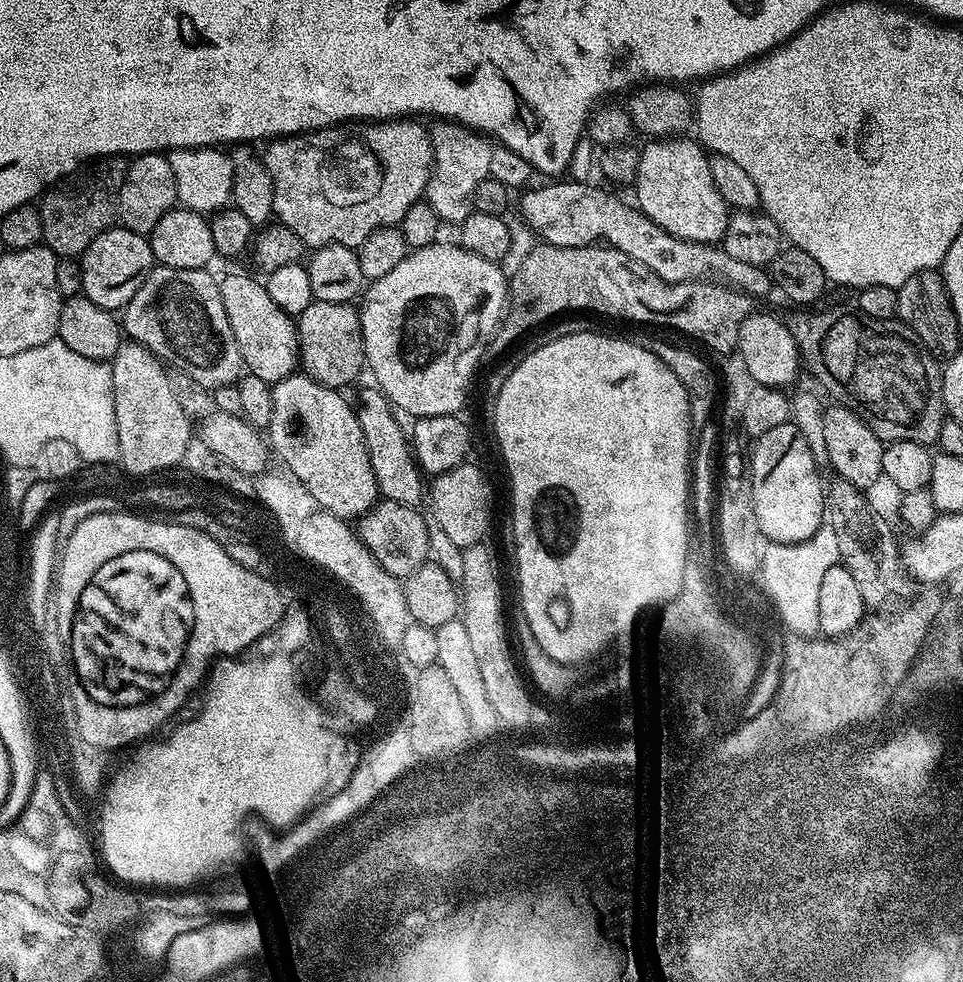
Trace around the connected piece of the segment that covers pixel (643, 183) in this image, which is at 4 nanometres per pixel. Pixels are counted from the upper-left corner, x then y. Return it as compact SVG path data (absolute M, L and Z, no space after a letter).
M684 134L671 138L652 138L645 148L639 149L640 161L636 171L634 189L641 212L644 212L662 230L674 234L679 240L699 244L716 244L723 241L727 232L730 209L714 186L714 174L710 174L709 153L695 139L687 140Z

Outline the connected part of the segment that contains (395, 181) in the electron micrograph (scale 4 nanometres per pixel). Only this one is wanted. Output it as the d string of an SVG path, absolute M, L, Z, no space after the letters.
M416 118L349 122L267 141L268 149L263 149L262 155L274 188L273 217L289 227L308 250L327 244L357 249L374 230L399 225L406 210L421 203L432 173L432 137L420 124Z

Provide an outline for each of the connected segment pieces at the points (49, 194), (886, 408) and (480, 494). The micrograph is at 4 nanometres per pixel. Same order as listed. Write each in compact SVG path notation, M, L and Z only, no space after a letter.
M122 156L101 158L65 176L39 197L43 243L60 258L79 258L86 246L118 220L118 198L129 161Z
M828 308L825 312L800 310L790 320L792 337L800 351L805 369L816 375L816 380L833 396L833 401L850 409L864 419L866 426L885 442L905 440L935 445L940 439L942 422L946 419L942 394L942 368L937 357L925 348L914 330L899 319L879 320L848 308Z
M473 462L454 466L442 474L431 477L432 510L430 516L442 526L443 533L461 550L472 544L479 544L485 539L484 531L488 528L488 519L492 516L492 488L484 477L484 472Z

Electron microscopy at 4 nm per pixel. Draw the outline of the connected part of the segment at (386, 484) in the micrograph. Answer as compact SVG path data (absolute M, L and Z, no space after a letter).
M369 386L355 405L356 417L362 426L362 438L370 454L370 470L374 470L376 491L383 499L399 504L419 505L422 496L422 474L416 457L412 454L406 428L400 425L401 417L394 411L388 397L375 386Z

